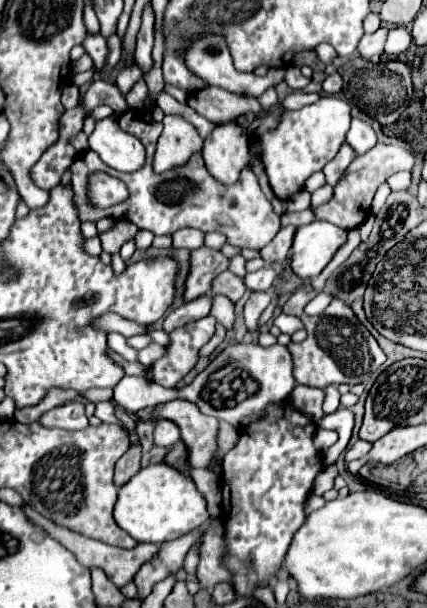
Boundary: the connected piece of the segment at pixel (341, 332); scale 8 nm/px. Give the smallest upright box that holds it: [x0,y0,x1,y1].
[282,286,386,388]

